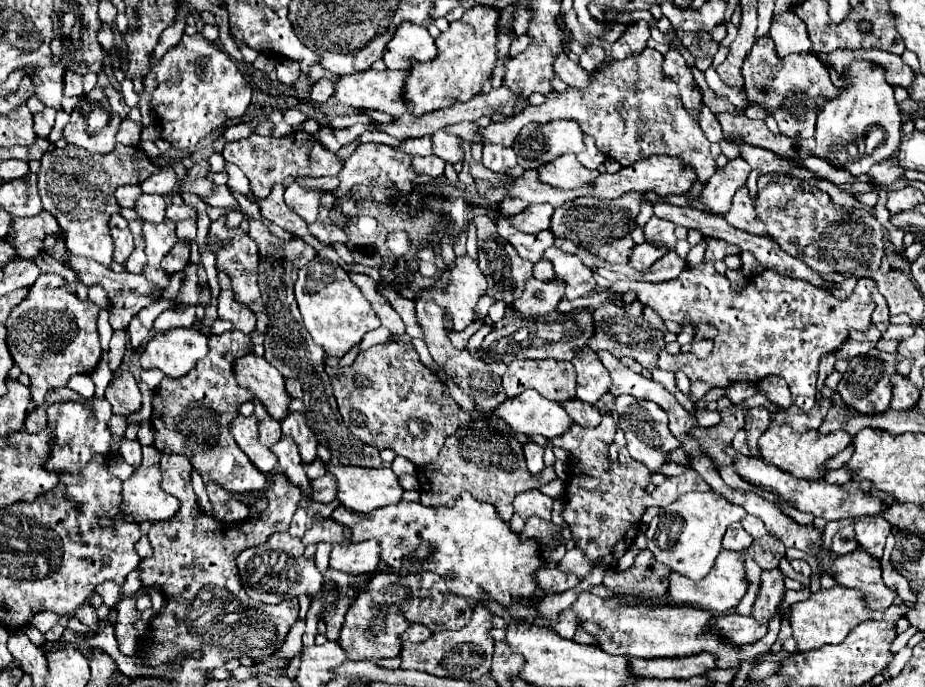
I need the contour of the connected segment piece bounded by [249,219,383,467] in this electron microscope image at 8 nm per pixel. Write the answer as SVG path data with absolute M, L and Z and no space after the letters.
M249 219L249 237L259 247L259 289L263 295L265 311L271 319L265 331L265 355L267 361L279 369L285 377L299 379L303 385L303 403L305 403L305 417L311 431L317 435L317 441L325 445L335 459L343 465L361 465L361 467L381 467L383 461L375 447L367 447L361 439L355 439L351 431L343 425L343 419L337 411L335 395L331 389L331 381L325 373L325 355L319 345L313 343L311 335L305 331L301 313L297 309L297 301L293 297L293 285L297 279L297 271L307 265L317 251L307 245L301 237L293 237L291 241L283 241L275 237L261 221Z

